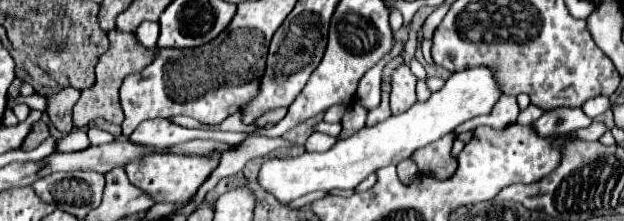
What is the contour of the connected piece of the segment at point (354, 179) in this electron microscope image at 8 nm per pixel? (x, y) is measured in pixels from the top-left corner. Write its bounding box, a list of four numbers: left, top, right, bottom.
[259,67,499,201]

